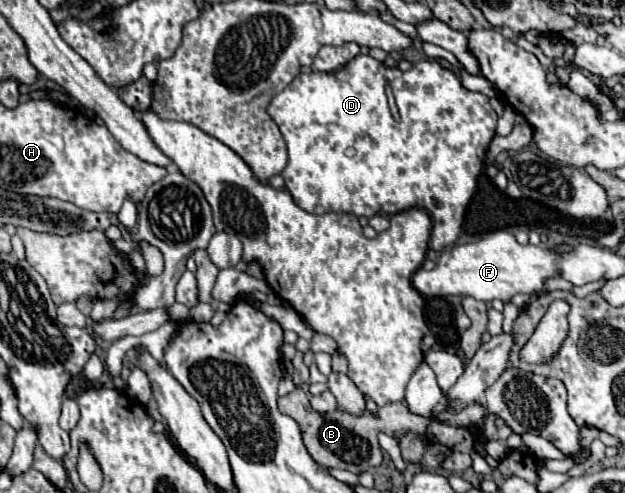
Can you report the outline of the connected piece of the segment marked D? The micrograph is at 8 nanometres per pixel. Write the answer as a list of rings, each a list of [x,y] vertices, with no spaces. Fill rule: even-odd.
[[[360,54],[356,58],[352,58],[350,62],[346,62],[346,66],[338,72],[310,72],[310,74],[298,74],[282,92],[278,92],[272,102],[266,108],[268,116],[278,124],[284,142],[288,146],[288,164],[282,170],[282,178],[286,184],[286,190],[292,194],[294,202],[310,212],[310,214],[324,214],[324,212],[350,212],[356,216],[366,216],[372,218],[376,214],[398,214],[410,208],[424,208],[428,210],[430,218],[432,218],[432,248],[436,252],[452,246],[460,232],[462,232],[462,224],[464,224],[464,212],[468,208],[468,202],[476,190],[476,182],[478,182],[478,174],[484,168],[484,156],[488,150],[488,144],[494,136],[496,130],[496,112],[490,106],[488,98],[478,94],[478,92],[470,92],[460,84],[460,78],[456,72],[442,68],[438,62],[418,62],[414,64],[412,70],[402,72],[398,68],[388,68],[384,62],[378,62],[376,58],[368,56],[368,54]],[[390,100],[394,100],[396,104],[396,114],[392,114],[390,108]]]

